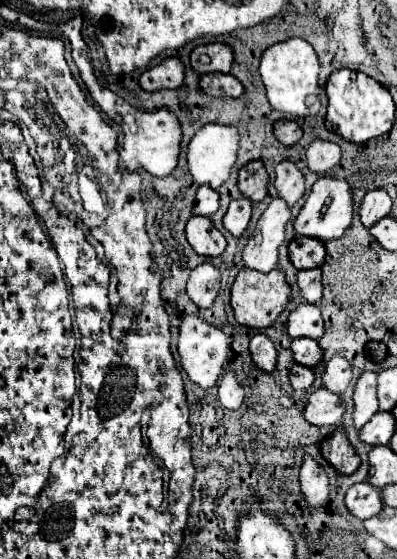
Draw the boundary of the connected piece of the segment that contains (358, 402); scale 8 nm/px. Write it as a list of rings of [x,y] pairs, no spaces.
[[[364,372],[354,386],[354,428],[362,428],[376,412],[378,412],[378,400],[376,400],[376,374]]]

